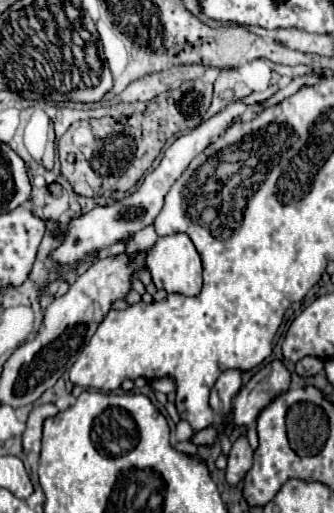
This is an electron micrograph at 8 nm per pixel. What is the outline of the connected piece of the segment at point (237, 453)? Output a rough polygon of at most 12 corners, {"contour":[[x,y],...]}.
{"contour":[[239,437],[229,453],[227,483],[237,485],[249,471],[253,449]]}

